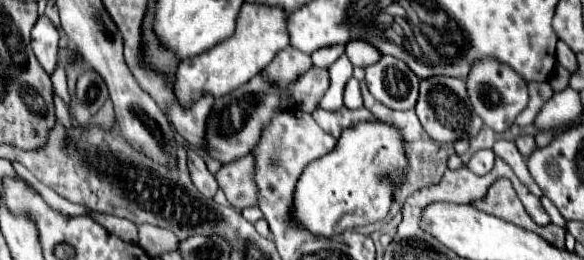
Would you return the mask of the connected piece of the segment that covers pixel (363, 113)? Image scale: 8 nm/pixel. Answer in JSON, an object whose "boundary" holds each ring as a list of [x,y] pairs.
{"boundary":[[[316,108],[312,112],[314,120],[318,122],[318,126],[326,132],[330,132],[332,136],[340,138],[340,134],[344,130],[348,130],[350,126],[354,126],[354,122],[374,122],[378,120],[368,108],[358,108],[358,110],[350,110],[350,108],[340,108],[336,112],[328,112],[322,108]]]}

